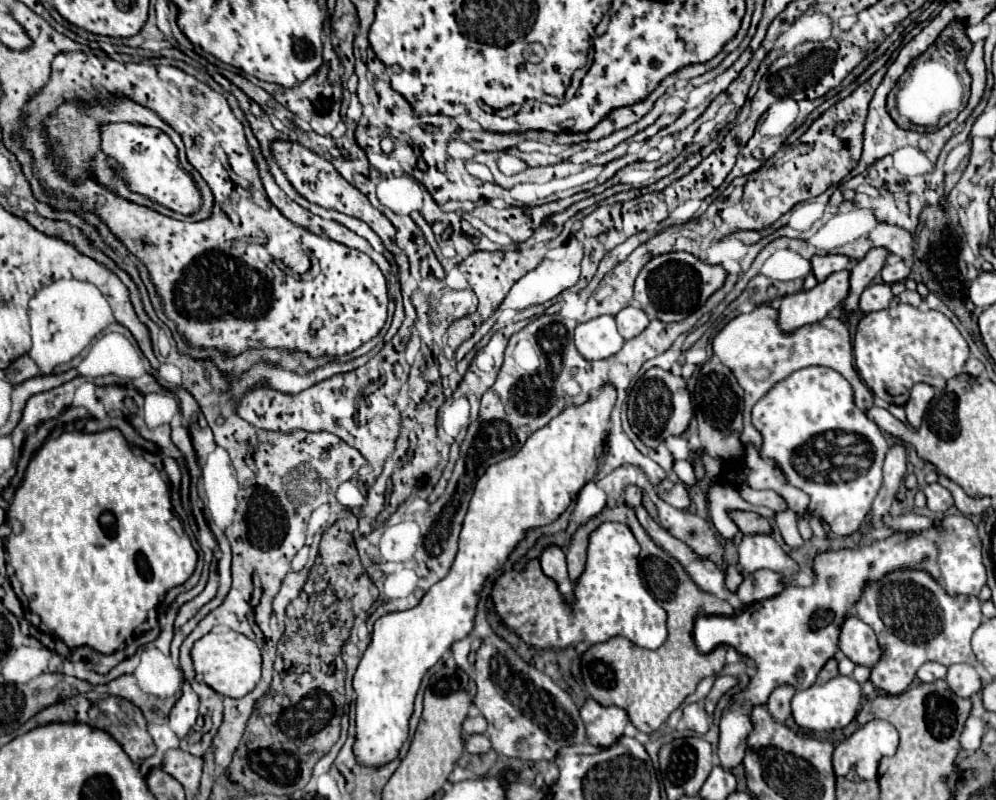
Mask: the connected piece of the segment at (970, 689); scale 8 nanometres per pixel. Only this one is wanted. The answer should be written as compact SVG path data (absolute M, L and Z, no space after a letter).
M966 663L950 665L946 683L958 697L964 697L964 699L970 699L974 693L980 691L980 675L972 665L966 665Z

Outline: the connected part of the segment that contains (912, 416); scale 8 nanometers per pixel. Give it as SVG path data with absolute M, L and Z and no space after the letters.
M918 383L914 385L912 389L912 395L910 395L910 401L904 405L904 411L906 411L906 421L908 425L916 427L922 423L922 417L926 413L926 407L930 403L930 399L934 397L934 387L926 385L926 383Z

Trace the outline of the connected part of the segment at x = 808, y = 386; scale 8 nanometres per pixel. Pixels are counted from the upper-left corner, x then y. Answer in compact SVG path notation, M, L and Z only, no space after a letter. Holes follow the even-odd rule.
M828 367L794 371L754 405L752 425L764 439L760 457L780 463L788 483L810 495L808 513L824 519L832 533L852 535L866 519L882 485L882 463L884 453L888 453L888 443L878 425L854 405L852 385ZM828 431L840 433L844 445L804 449L814 437ZM834 471L838 471L838 479L832 475ZM842 473L850 473L850 477L844 479Z

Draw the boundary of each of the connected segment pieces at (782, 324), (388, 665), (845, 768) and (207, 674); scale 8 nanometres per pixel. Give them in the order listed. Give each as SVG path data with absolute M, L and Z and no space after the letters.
M838 271L810 291L782 297L778 307L778 327L784 333L794 333L794 329L822 321L832 309L840 307L848 295L848 275L848 271Z
M606 385L604 389L600 389L596 399L590 399L588 403L578 405L578 407L564 409L548 425L532 433L516 455L490 465L486 473L474 485L474 495L470 499L470 507L468 507L468 513L464 517L464 525L460 531L458 555L452 563L450 573L442 581L432 585L430 591L422 597L422 601L416 607L408 611L388 613L374 623L372 641L356 669L354 683L352 683L356 691L354 753L360 763L368 767L378 767L398 757L398 751L408 737L408 719L414 711L414 697L416 697L422 677L442 657L442 653L450 649L454 641L464 639L474 629L476 605L480 601L484 583L490 577L490 573L502 569L510 553L516 549L516 545L526 537L530 529L544 527L556 521L568 509L568 505L578 495L578 491L586 485L586 477L596 469L598 445L602 445L606 429L610 425L610 413L614 407L614 399L616 399L614 387Z
M874 719L834 749L834 773L846 775L854 767L860 779L876 779L878 761L894 755L896 749L898 731L890 723Z
M210 631L202 639L198 639L192 649L192 661L196 669L196 679L204 681L208 687L212 687L216 693L224 697L234 699L244 697L260 681L260 665L262 665L260 649L252 639L236 631L222 631L222 633Z

